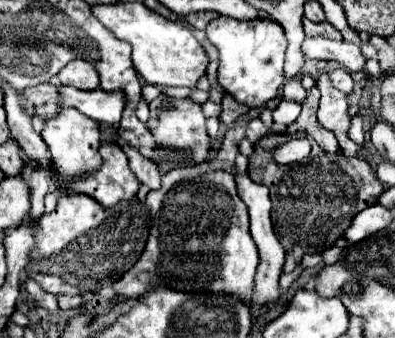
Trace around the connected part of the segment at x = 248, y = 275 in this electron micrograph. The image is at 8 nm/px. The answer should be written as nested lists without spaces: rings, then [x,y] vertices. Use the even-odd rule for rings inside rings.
[[[214,171],[176,183],[154,217],[146,249],[126,275],[114,285],[116,301],[138,297],[152,285],[178,291],[230,293],[246,303],[258,265],[258,249],[248,231],[248,211],[236,193],[234,175]]]

